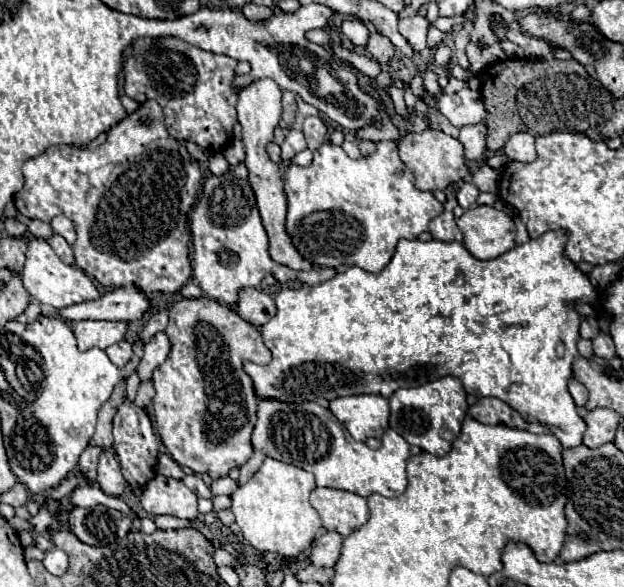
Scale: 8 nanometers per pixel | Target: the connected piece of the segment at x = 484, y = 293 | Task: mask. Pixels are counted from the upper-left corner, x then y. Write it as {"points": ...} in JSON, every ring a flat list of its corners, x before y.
{"points":[[549,231,541,235,539,239,529,239,523,245,513,247,511,251,499,255,497,259,491,261,479,261,475,259,459,241,437,241,431,239,427,243,413,239,401,239,397,245,397,251,389,265,381,273,369,273,361,267,349,267,343,273,337,273,325,283,319,285,303,285,299,289,281,289,275,297,277,313,259,327,259,333,265,341,265,347,273,353,273,359,269,365,255,365,255,363,243,363,245,373,253,379,253,389,259,399,277,399,285,403,303,403,303,401,315,401,319,397,325,399,337,399,337,397,347,397,347,395,359,395,359,393,373,393,381,397,391,397,399,387,417,387,427,381,435,381,445,375,457,377,465,391,475,395,475,397,497,397,505,401,511,409,515,409,525,421,539,421,551,429,551,432,559,439,564,449,577,447,583,441,585,433,585,423,577,415,575,403,567,391,567,381,571,379,571,363,579,355,577,351,577,339,579,339,579,321,581,317,573,311,575,303,591,303,597,297,595,287,591,285,589,277,575,269,575,265,563,255,565,249,565,235,563,231]]}

